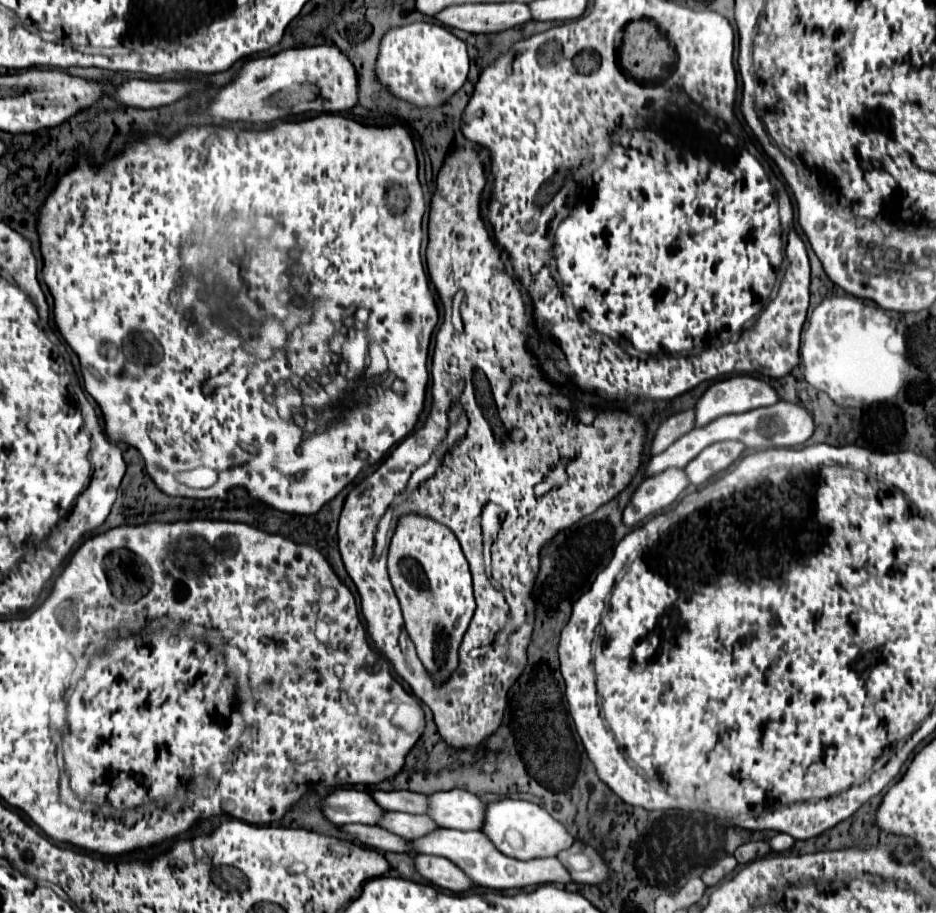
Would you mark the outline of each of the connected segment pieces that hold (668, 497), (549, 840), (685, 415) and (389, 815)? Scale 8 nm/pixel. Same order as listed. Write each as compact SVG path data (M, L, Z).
M665 470L665 474L641 482L623 510L623 524L635 528L645 518L673 504L687 486L689 482L683 470Z
M497 800L485 806L485 818L481 832L495 844L499 852L517 860L533 860L541 856L555 856L557 852L569 848L575 838L561 826L561 822L553 820L545 808L525 800Z
M693 410L673 414L657 428L657 434L651 442L651 454L661 454L663 450L667 450L667 446L671 446L689 430L693 430Z
M385 812L377 826L381 826L381 828L385 828L385 830L389 830L389 832L393 832L405 840L421 838L429 830L437 828L437 826L433 826L433 822L429 822L429 818L405 814L405 812Z

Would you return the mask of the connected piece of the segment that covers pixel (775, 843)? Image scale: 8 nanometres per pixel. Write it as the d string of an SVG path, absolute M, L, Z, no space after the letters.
M777 834L777 836L773 836L773 838L769 840L769 846L771 846L773 852L783 852L783 850L791 848L793 842L795 842L795 840L793 840L791 836L787 836L787 834Z

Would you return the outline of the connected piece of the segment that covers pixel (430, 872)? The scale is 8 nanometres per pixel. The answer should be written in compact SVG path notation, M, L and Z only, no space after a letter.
M419 854L413 860L415 860L415 870L439 888L445 888L451 892L463 892L463 890L469 890L473 884L455 864L447 862L441 856Z

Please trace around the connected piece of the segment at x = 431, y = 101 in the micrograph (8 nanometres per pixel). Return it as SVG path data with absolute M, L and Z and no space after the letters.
M413 22L395 26L389 28L381 38L375 74L389 94L419 108L441 108L467 80L467 46L441 24Z

